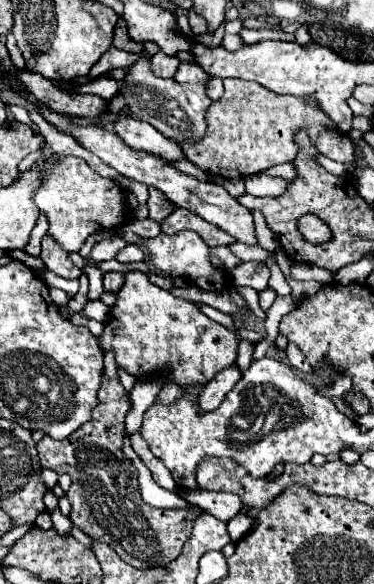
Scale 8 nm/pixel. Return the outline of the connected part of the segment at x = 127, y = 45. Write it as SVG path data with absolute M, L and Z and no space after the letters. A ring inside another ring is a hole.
M119 19L117 27L115 27L115 41L113 41L113 45L117 45L119 49L123 49L123 51L127 51L127 53L141 53L141 51L143 51L143 45L135 43L135 41L127 35L125 21L123 21L123 19Z

